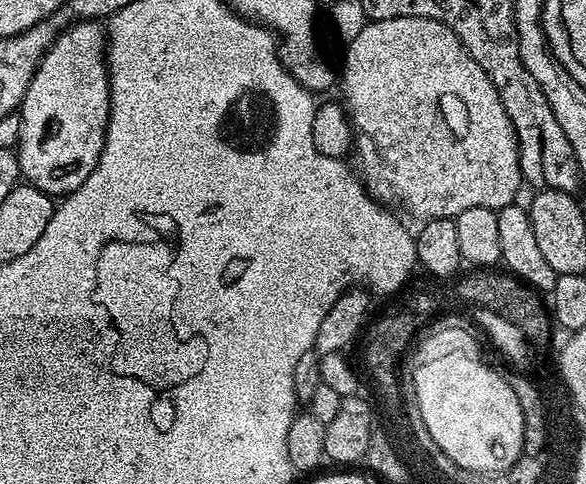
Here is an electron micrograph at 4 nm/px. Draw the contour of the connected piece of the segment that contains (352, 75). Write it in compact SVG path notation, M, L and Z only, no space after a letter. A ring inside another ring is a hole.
M404 16L403 18L387 18L386 20L369 20L344 45L345 65L339 68L339 88L341 84L341 96L347 115L351 121L352 131L355 133L355 152L361 159L361 164L370 172L377 176L377 185L371 188L371 195L378 204L382 206L394 206L398 204L401 208L406 208L413 216L418 216L418 221L426 220L447 220L456 218L463 210L472 208L499 209L508 204L514 203L518 199L517 191L523 185L521 167L519 166L519 146L517 145L517 135L513 129L511 118L507 118L507 110L503 110L503 102L483 66L467 54L467 50L459 42L459 38L443 22L432 20L426 16Z

